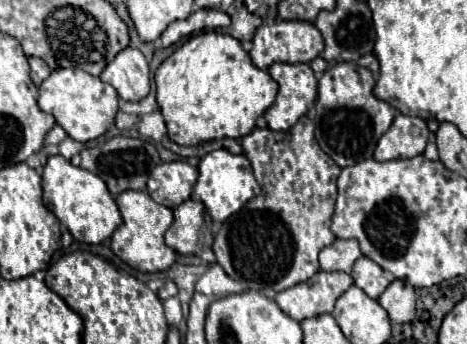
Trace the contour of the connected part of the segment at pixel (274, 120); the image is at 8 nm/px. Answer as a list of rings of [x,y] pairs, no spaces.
[[[273,64],[269,74],[279,84],[279,94],[265,112],[267,126],[289,130],[317,100],[317,78],[309,64]]]

